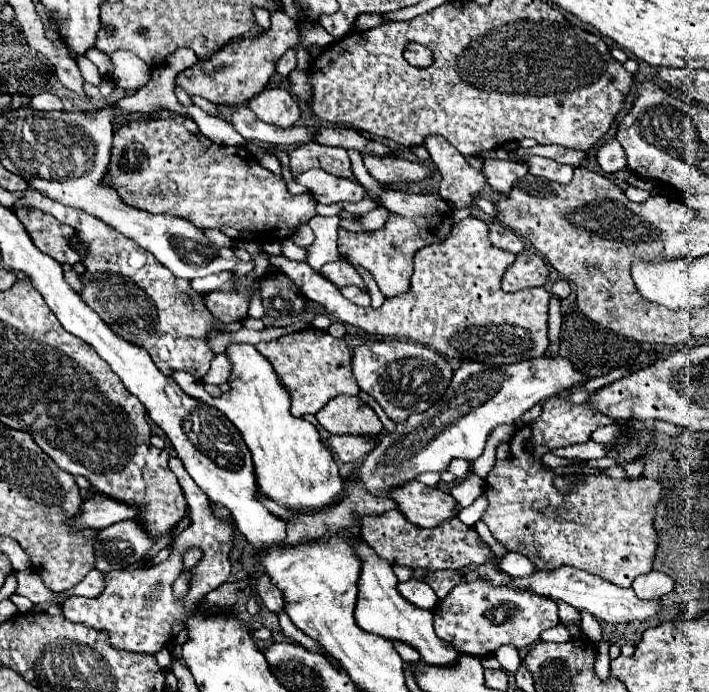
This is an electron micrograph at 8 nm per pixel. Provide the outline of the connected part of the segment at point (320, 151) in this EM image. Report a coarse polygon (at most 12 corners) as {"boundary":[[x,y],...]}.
{"boundary":[[304,144],[290,152],[292,176],[320,168],[352,178],[344,148]]}

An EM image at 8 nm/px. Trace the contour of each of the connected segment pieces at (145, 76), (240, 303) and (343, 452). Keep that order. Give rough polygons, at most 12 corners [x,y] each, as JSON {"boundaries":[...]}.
{"boundaries":[[[114,52],[112,78],[118,88],[136,91],[152,68],[132,52]],[[214,290],[208,310],[222,322],[248,316],[250,294]],[[330,436],[332,454],[354,462],[376,446],[368,436]]]}

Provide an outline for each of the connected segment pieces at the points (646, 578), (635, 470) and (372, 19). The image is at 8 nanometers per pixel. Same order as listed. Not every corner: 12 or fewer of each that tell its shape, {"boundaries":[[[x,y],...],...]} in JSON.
{"boundaries":[[[650,570],[630,586],[638,598],[662,598],[674,588],[664,572]],[[644,458],[624,466],[630,480],[640,478]],[[358,16],[354,26],[370,30],[388,22],[384,16]]]}

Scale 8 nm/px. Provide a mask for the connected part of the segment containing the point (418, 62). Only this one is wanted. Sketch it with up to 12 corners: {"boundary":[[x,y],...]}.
{"boundary":[[410,42],[404,58],[408,64],[426,68],[430,66],[432,52],[424,44]]}

